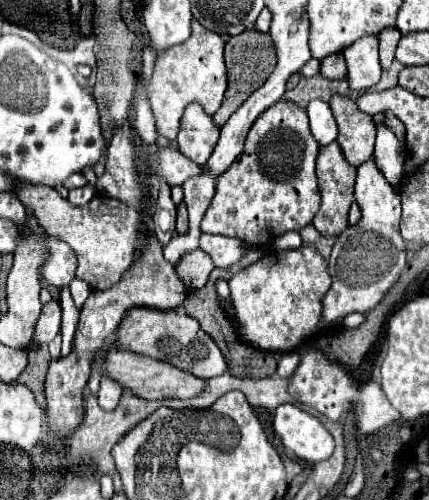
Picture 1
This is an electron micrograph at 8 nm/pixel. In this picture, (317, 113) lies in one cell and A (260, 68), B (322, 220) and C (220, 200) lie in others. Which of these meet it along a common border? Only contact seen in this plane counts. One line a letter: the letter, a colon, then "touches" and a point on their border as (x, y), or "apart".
A: apart
B: touches (328, 143)
C: touches (310, 129)

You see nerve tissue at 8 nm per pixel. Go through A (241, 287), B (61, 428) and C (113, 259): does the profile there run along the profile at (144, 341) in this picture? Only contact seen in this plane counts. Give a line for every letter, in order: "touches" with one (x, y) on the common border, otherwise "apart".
A: apart
B: touches (143, 306)
C: apart

